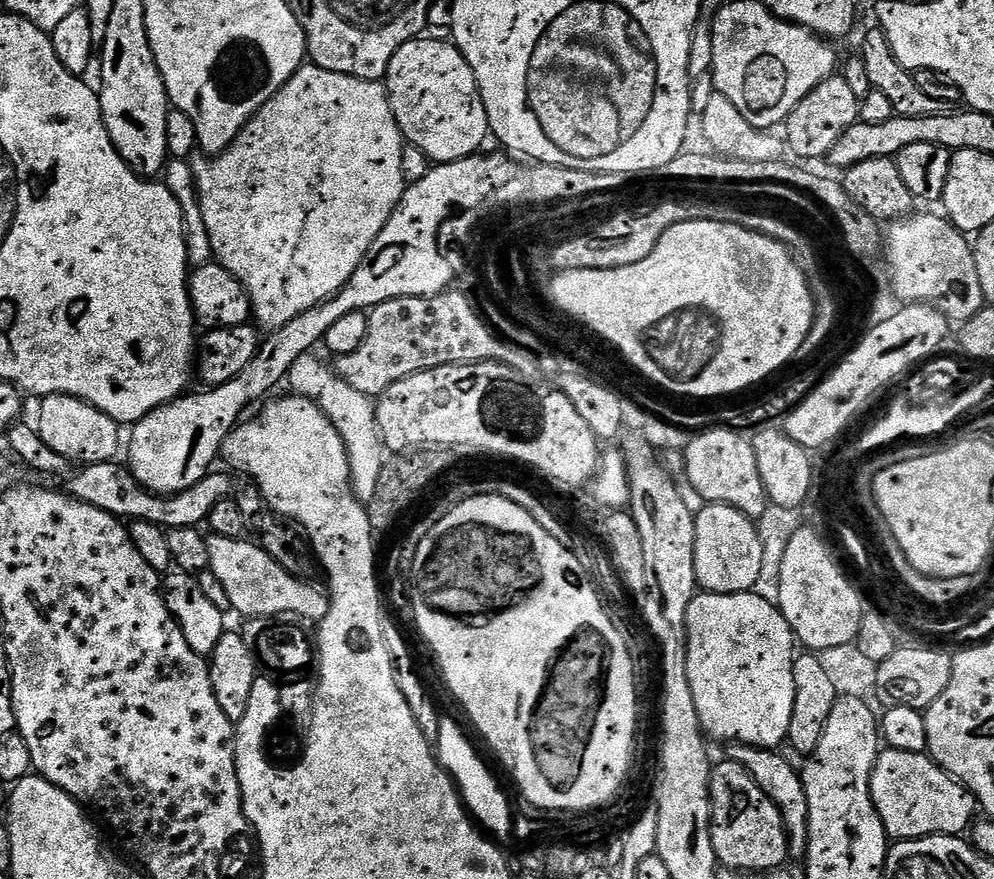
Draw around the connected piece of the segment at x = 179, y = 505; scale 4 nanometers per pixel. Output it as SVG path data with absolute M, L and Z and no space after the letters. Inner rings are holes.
M107 460L101 464L86 464L79 470L81 472L76 477L73 475L67 481L67 483L69 482L67 491L77 500L86 502L98 510L106 510L111 516L117 517L121 521L145 520L154 522L165 530L195 528L203 525L208 519L210 510L218 502L229 499L234 492L231 480L233 477L227 471L224 473L213 470L202 478L202 482L190 486L190 490L182 490L176 496L159 496L158 493L141 486L134 478L132 469L120 462Z

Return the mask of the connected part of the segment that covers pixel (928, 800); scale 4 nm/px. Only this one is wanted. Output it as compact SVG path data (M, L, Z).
M885 747L870 778L870 794L874 802L874 810L878 810L878 818L882 818L882 826L886 830L889 841L920 840L924 836L960 836L973 823L972 815L978 812L976 797L951 774L939 768L927 754L906 754L906 750L894 750Z

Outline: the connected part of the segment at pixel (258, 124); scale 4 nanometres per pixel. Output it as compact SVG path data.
M305 62L286 82L286 86L282 86L282 90L278 90L278 94L274 94L274 98L270 98L266 106L262 106L252 115L250 122L246 122L238 138L234 138L234 142L225 152L210 157L200 154L191 161L192 173L196 179L194 195L200 199L202 222L206 222L206 234L210 234L215 263L230 270L230 274L234 274L234 278L242 282L252 303L252 316L261 329L275 330L286 326L286 322L298 318L298 314L306 314L306 310L318 307L334 294L338 294L342 286L346 286L354 270L358 270L362 258L366 258L366 250L374 246L374 238L382 234L390 214L394 214L402 198L406 187L402 178L402 150L405 143L394 118L394 110L390 110L387 87L381 81L354 78L350 74L334 74L334 70L322 70L317 64Z

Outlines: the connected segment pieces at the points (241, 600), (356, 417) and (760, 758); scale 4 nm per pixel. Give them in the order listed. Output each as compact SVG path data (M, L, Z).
M209 535L208 541L208 568L214 573L218 582L222 584L226 595L230 600L231 611L241 612L244 618L280 618L283 612L300 612L304 608L304 588L296 584L296 580L283 568L277 557L270 555L259 543L251 539L222 538L221 536Z
M316 354L298 358L298 362L290 366L286 384L287 387L292 387L289 389L295 395L317 404L322 414L330 418L334 430L338 430L348 451L352 493L358 497L361 504L367 506L378 490L378 478L382 478L386 463L386 449L376 418L377 401L373 397L362 394L362 390L354 390L350 382L343 380L329 365L327 368Z
M735 742L727 745L727 759L738 762L754 782L774 802L778 808L778 814L782 816L784 830L788 835L788 855L793 861L803 861L808 855L808 819L810 818L810 806L806 802L806 786L801 773L794 770L794 766L784 757L783 751L771 748L751 748L748 744Z

